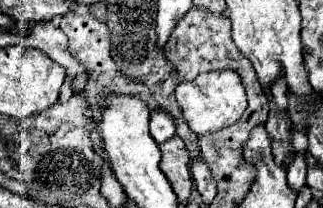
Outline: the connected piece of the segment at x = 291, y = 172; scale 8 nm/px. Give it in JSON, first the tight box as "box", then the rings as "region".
{"box":[286,151,306,191],"region":[[[298,151],[294,155],[294,159],[290,161],[290,167],[286,169],[288,185],[292,189],[296,189],[296,191],[300,191],[304,187],[304,183],[306,183],[304,181],[306,179],[306,159],[304,159],[304,155],[306,155],[306,151]]]}

